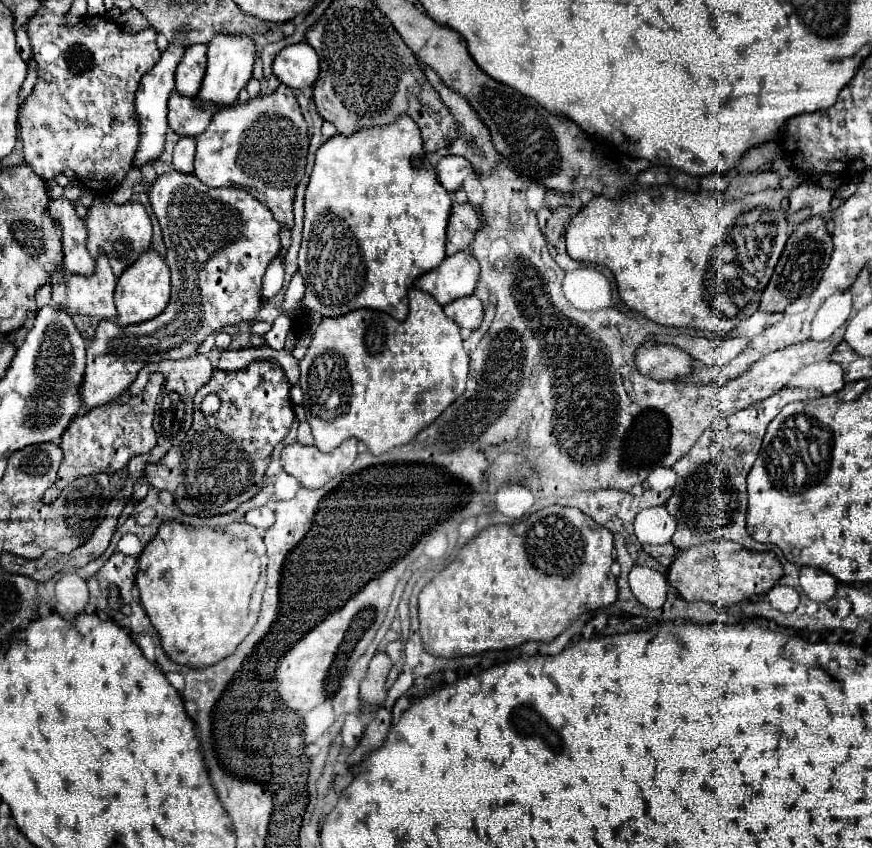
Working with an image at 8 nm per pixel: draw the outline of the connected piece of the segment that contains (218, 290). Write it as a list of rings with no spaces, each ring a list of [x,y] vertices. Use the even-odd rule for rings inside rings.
[[[171,170],[157,176],[157,180],[149,184],[147,196],[155,216],[159,218],[163,240],[167,246],[165,262],[171,270],[173,284],[171,302],[163,314],[141,324],[121,328],[113,320],[99,322],[95,336],[87,340],[87,366],[79,390],[81,404],[87,408],[95,408],[119,398],[129,388],[141,366],[165,358],[189,358],[197,352],[197,346],[209,334],[215,334],[223,326],[255,320],[261,308],[261,278],[271,260],[281,250],[279,222],[275,222],[273,214],[257,198],[253,198],[241,188],[211,188],[205,186],[195,174]]]

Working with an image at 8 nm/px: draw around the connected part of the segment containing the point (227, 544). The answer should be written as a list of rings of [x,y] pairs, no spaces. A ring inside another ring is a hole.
[[[169,520],[169,522],[161,522],[155,538],[143,548],[141,556],[139,556],[139,572],[137,572],[137,578],[135,578],[135,584],[141,592],[141,604],[151,620],[151,624],[155,626],[159,638],[161,638],[161,646],[165,650],[165,654],[177,662],[177,664],[183,664],[183,666],[191,666],[191,668],[201,668],[201,666],[209,666],[209,664],[215,664],[219,662],[221,658],[227,658],[229,654],[233,654],[233,650],[237,648],[237,644],[249,634],[249,630],[255,626],[257,622],[257,616],[259,616],[259,606],[261,606],[261,596],[263,596],[263,588],[265,588],[265,566],[267,566],[267,554],[265,554],[265,544],[263,544],[263,538],[261,538],[261,532],[247,524],[247,522],[233,522],[229,526],[225,526],[223,532],[217,532],[213,528],[207,528],[207,526],[199,526],[199,528],[191,528],[191,526],[185,526],[177,520]]]

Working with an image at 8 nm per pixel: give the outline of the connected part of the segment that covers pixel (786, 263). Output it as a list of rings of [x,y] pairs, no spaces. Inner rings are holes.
[[[811,216],[809,220],[805,220],[803,224],[799,224],[795,228],[795,232],[789,236],[789,240],[785,244],[785,250],[783,250],[783,256],[779,258],[779,262],[775,266],[775,272],[773,272],[773,276],[771,276],[763,296],[761,296],[759,312],[783,312],[801,294],[809,296],[817,288],[817,284],[819,284],[827,264],[829,264],[831,250],[833,250],[831,236],[829,236],[825,226],[827,224],[825,224],[823,218]]]

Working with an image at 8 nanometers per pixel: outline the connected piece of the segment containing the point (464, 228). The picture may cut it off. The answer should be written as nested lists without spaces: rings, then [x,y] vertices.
[[[453,204],[447,228],[447,256],[469,250],[475,232],[479,230],[479,226],[483,226],[481,220],[481,212],[473,204]]]

